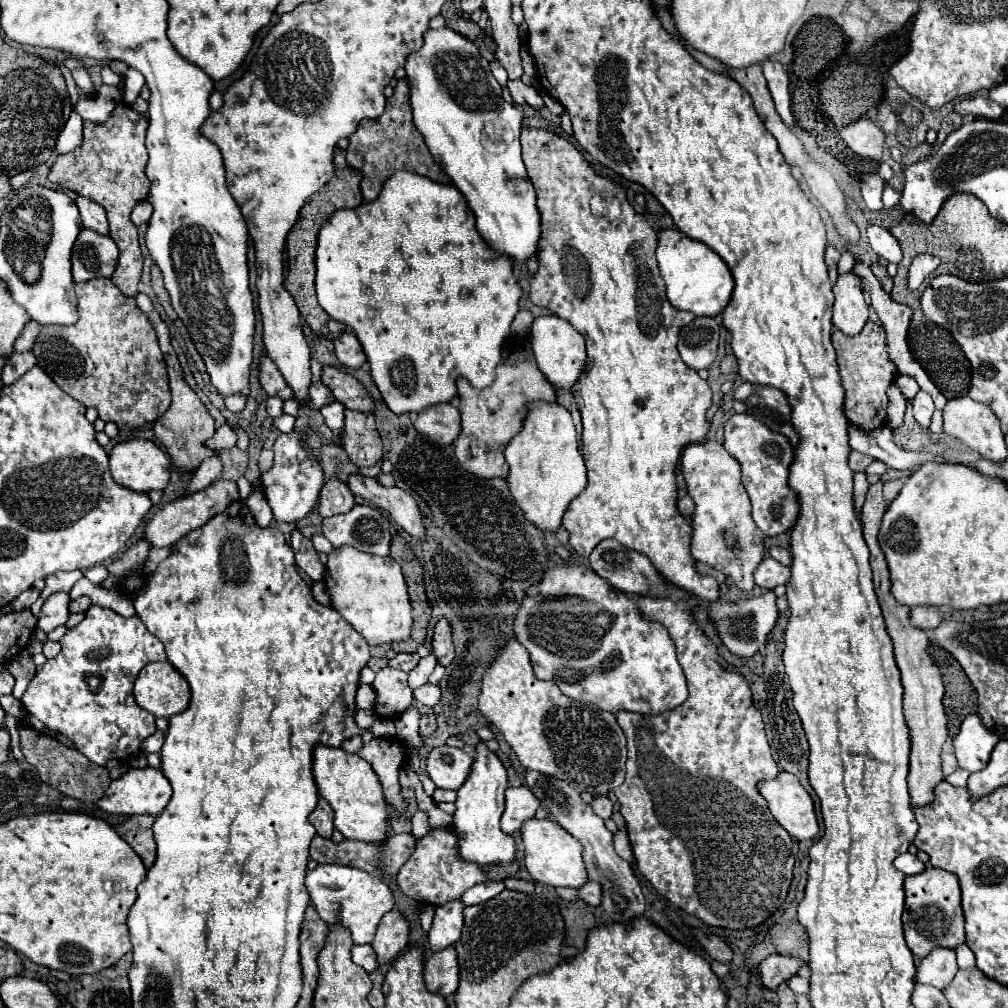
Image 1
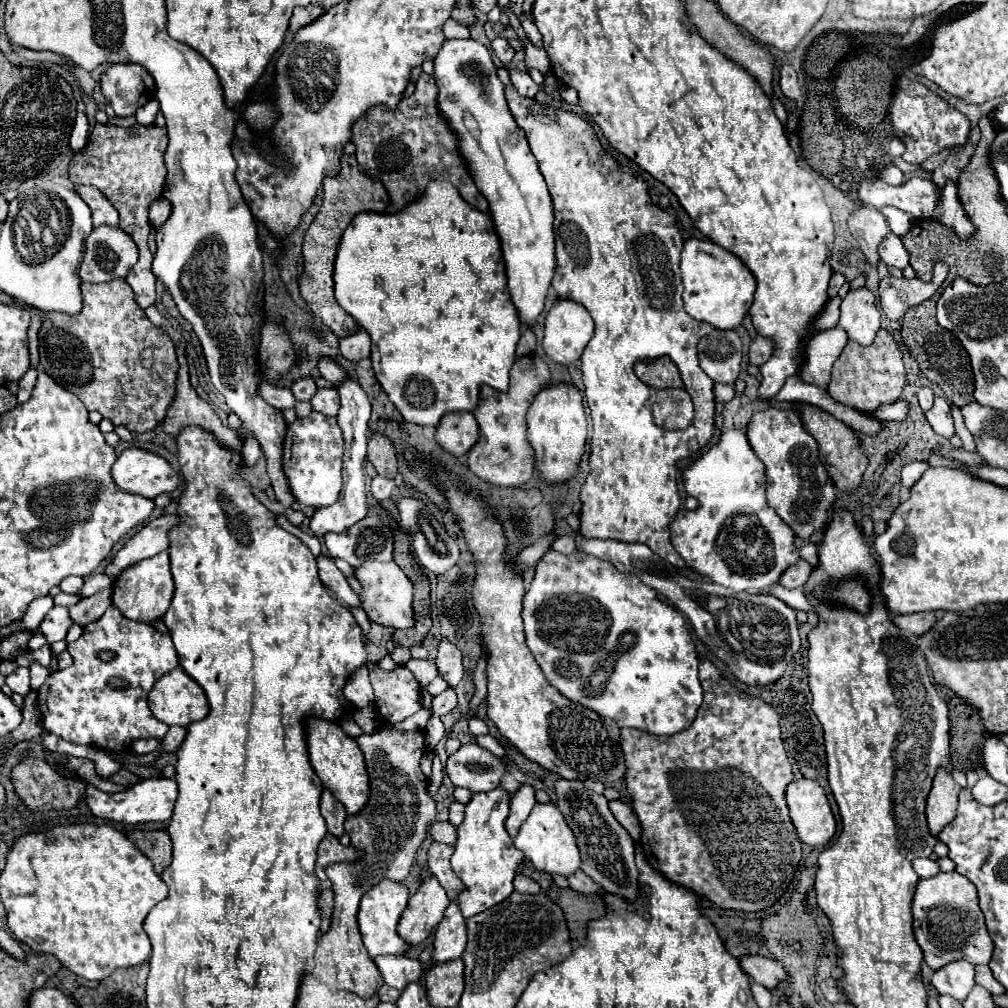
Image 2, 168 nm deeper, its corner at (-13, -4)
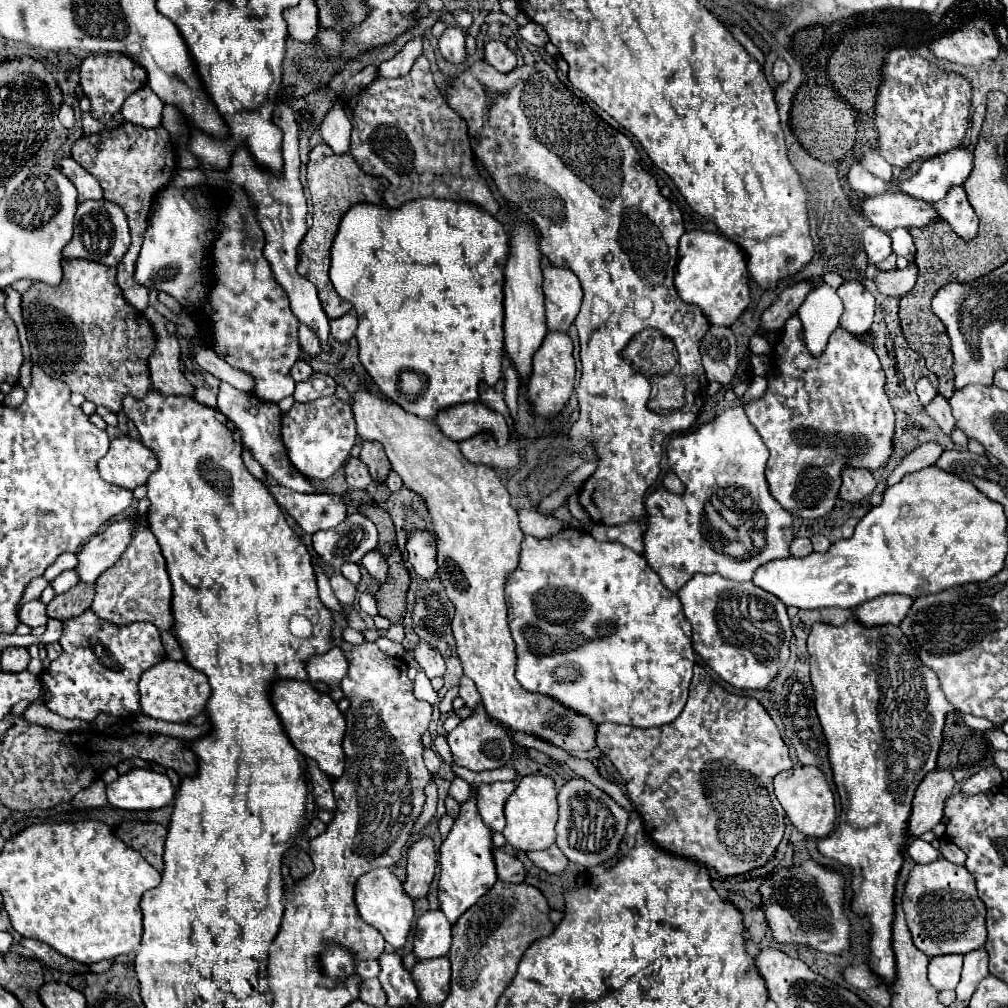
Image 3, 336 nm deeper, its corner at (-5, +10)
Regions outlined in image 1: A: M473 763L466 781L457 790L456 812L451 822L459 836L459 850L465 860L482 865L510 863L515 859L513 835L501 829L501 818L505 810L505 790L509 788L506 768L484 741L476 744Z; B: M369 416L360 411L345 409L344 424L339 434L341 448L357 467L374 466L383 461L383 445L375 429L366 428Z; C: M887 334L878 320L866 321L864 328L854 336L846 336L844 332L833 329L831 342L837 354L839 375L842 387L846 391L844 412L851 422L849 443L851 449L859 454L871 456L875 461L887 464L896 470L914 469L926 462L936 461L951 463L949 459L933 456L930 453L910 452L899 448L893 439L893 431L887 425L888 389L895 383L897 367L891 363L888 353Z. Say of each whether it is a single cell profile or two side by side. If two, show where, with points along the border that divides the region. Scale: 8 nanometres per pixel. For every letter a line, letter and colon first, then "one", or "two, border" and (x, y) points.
A: one
B: one
C: two, border (851, 425), (853, 424), (863, 431), (871, 431), (886, 425)

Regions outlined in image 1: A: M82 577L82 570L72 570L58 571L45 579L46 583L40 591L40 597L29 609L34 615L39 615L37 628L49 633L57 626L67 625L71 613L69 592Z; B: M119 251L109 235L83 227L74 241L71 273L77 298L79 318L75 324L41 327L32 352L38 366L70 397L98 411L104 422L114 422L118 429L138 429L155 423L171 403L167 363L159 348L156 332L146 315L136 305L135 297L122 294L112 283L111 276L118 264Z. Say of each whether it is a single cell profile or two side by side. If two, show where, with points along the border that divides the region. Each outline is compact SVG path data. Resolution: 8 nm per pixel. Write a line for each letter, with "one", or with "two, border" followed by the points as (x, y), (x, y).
A: two, border (68, 593), (61, 590), (52, 593), (43, 602), (39, 609), (39, 614)
B: two, border (110, 277), (93, 277), (87, 281), (75, 283)

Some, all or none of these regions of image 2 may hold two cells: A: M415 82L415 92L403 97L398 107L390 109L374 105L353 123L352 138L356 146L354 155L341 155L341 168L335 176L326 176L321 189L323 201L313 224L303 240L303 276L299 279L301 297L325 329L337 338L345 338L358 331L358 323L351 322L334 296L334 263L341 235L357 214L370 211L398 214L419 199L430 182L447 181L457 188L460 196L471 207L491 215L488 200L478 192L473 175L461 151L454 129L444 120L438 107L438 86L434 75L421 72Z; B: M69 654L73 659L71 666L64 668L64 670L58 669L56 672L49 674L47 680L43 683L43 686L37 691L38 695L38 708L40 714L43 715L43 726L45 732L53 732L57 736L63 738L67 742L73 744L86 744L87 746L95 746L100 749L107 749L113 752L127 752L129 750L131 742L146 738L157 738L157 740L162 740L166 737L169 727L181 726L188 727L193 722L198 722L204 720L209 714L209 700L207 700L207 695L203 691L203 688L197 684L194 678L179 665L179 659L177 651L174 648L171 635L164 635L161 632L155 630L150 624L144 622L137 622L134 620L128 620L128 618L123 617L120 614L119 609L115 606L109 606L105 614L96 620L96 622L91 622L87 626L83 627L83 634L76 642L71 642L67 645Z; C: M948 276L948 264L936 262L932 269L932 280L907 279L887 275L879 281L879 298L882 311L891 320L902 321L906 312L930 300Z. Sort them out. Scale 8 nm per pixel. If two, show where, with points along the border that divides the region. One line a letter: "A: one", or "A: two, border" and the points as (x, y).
A: two, border (354, 154), (357, 167), (365, 174), (377, 178), (385, 188), (389, 196), (385, 211)
B: two, border (178, 665), (165, 673), (147, 694), (148, 708), (154, 717), (169, 726)
C: one

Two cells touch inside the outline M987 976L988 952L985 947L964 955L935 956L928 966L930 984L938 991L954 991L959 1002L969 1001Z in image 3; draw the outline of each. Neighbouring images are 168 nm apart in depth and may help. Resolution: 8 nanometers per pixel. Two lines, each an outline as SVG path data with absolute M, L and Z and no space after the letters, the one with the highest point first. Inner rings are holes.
M985 947L964 954L960 982L954 991L956 993L956 1000L959 1002L969 1001L977 986L987 976L989 976L988 952L986 952Z
M951 954L930 959L928 979L938 991L955 991L960 982L964 955Z

